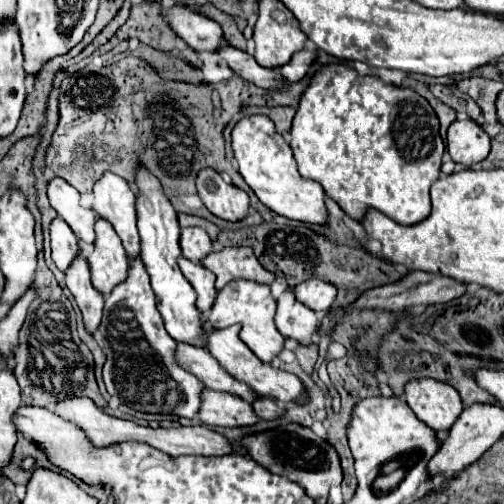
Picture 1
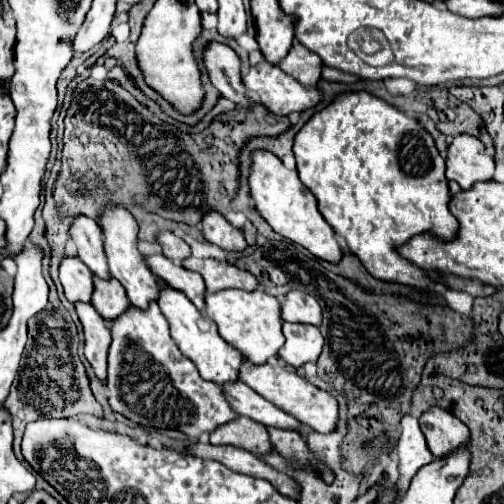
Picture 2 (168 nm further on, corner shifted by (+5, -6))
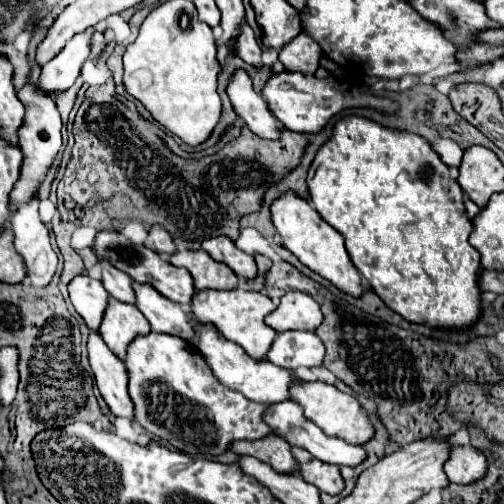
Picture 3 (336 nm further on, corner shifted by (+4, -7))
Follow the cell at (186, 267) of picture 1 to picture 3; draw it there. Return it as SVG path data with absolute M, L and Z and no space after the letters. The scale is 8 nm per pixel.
M101 230L97 232L95 240L91 242L91 248L95 252L95 256L99 260L107 260L111 262L111 266L115 266L117 270L129 274L135 282L141 284L149 284L153 288L159 290L159 294L163 294L165 298L177 302L177 304L189 304L189 300L195 294L195 286L193 286L193 278L187 270L183 268L175 268L171 262L163 260L157 252L141 246L141 244L131 244L131 240L127 240L121 232L117 230Z

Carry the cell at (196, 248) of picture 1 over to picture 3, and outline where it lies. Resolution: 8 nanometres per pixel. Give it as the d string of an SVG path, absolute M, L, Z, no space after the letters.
M153 224L149 228L149 234L145 238L145 246L151 248L153 252L161 254L163 258L167 258L167 256L171 256L175 252L175 244L171 240L171 234L163 226L159 226L159 224Z

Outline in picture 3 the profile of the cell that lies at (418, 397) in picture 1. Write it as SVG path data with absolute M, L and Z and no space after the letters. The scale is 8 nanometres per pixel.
M455 444L451 458L445 462L445 474L455 484L471 484L487 474L487 458L471 444Z

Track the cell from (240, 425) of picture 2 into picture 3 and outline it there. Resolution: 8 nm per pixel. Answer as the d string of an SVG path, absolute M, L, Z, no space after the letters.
M267 436L267 438L255 440L255 442L239 440L239 442L231 444L231 450L241 456L255 456L261 462L269 464L275 472L281 472L281 474L299 472L297 460L291 454L291 444L287 440L283 440L281 436L279 438Z

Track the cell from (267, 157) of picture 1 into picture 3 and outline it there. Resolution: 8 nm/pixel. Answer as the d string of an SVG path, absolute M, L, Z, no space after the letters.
M287 192L273 202L271 214L273 214L273 224L277 228L277 234L283 240L283 246L289 252L293 252L303 266L307 266L309 270L325 278L329 284L333 284L335 288L339 288L341 292L353 298L359 298L363 294L363 278L353 266L353 262L349 260L349 254L345 252L343 236L311 208L309 200L303 200L293 192Z

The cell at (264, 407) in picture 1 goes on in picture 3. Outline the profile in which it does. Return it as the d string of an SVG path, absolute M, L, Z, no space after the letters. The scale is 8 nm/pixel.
M293 446L291 448L293 456L297 458L299 462L299 474L313 486L317 486L321 492L327 492L327 494L339 494L343 492L345 488L345 480L339 472L337 466L331 466L331 464L325 464L321 460L317 460L315 456L311 456L307 450L303 448L297 448Z

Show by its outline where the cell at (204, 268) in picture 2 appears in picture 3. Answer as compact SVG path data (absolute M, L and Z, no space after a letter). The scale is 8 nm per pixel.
M193 250L193 252L175 252L171 254L169 262L173 266L189 270L193 276L193 286L197 290L233 290L239 286L239 278L231 268L225 264L215 262L205 250Z

